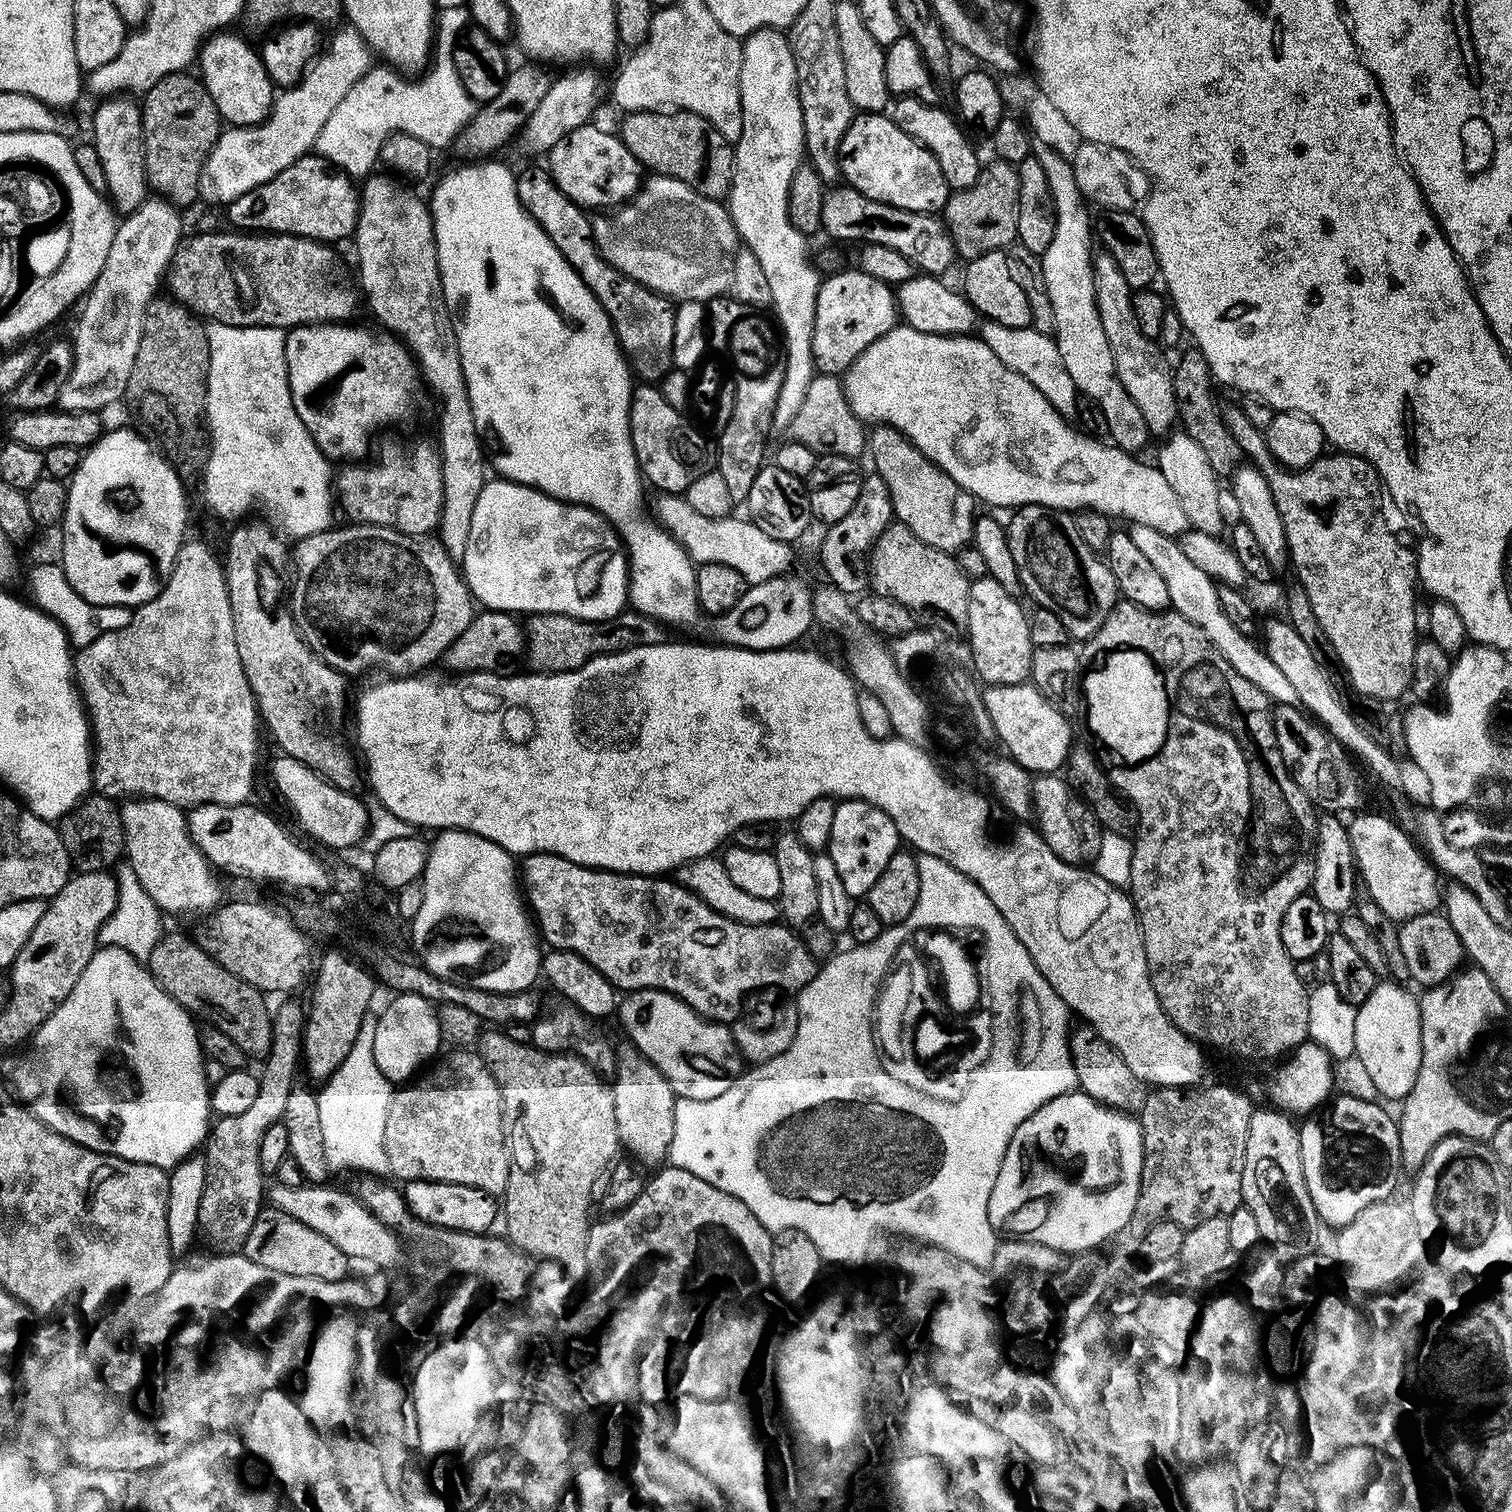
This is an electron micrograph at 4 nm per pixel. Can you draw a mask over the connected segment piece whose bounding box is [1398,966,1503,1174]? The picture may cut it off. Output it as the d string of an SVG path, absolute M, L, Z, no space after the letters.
M1468 966L1463 970L1457 971L1451 980L1443 984L1434 984L1423 989L1424 996L1419 997L1420 1001L1420 1029L1422 1030L1422 1058L1418 1066L1418 1074L1410 1094L1404 1097L1400 1116L1398 1112L1398 1123L1400 1125L1400 1162L1409 1173L1415 1174L1426 1162L1430 1150L1442 1138L1447 1136L1467 1136L1469 1140L1478 1140L1484 1142L1484 1118L1480 1112L1472 1112L1456 1092L1452 1092L1452 1084L1448 1084L1448 1065L1452 1060L1468 1048L1468 1044L1475 1039L1476 1033L1483 1028L1483 1023L1488 1017L1499 1016L1501 1003L1503 1000L1497 1000L1498 990L1490 978L1481 968Z

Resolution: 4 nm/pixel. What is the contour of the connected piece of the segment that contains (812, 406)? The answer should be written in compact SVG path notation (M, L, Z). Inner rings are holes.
M817 374L812 379L810 390L806 390L806 402L802 402L802 410L798 410L792 423L790 436L798 443L810 446L817 454L830 450L834 456L860 458L860 455L865 455L866 424L856 417L839 375Z

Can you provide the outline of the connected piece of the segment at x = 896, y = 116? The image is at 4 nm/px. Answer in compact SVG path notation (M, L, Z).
M897 96L889 99L886 115L900 127L906 134L910 134L910 138L914 138L926 150L930 150L930 154L934 154L934 162L938 162L938 167L942 169L942 178L946 178L949 189L959 190L974 186L974 182L980 179L980 169L982 160L976 157L976 148L971 144L969 133L962 127L959 119L951 111L943 112L940 106L936 104L927 104L913 96Z

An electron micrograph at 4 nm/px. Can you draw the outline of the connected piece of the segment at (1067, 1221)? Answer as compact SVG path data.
M1081 1090L1064 1092L1045 1102L1014 1130L998 1178L992 1183L988 1219L997 1229L1005 1228L1009 1237L1050 1246L1065 1254L1107 1245L1137 1215L1143 1161L1144 1135L1135 1115L1100 1104Z

